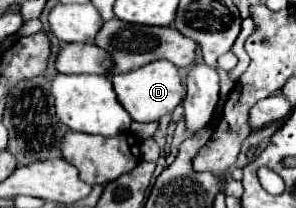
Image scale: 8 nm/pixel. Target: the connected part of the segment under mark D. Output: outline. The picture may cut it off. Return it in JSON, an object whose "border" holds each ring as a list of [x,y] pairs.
{"border":[[[168,60],[150,62],[128,74],[114,74],[112,84],[114,84],[114,92],[118,94],[120,104],[130,112],[132,120],[136,120],[136,122],[160,120],[164,114],[170,114],[182,102],[182,98],[186,94],[186,88],[180,80],[178,66],[174,66]]]}

